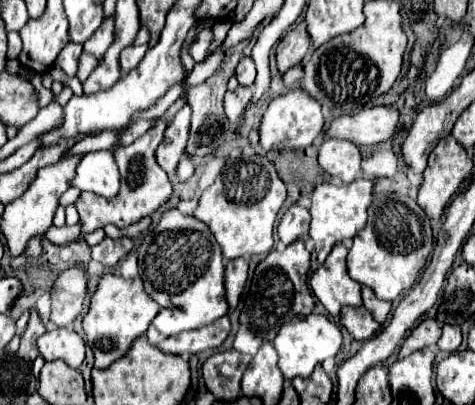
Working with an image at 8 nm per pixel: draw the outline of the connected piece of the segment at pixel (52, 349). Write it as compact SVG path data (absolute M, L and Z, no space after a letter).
M54 328L38 338L38 350L44 360L64 360L72 368L78 368L84 362L84 348L84 340L68 328Z

